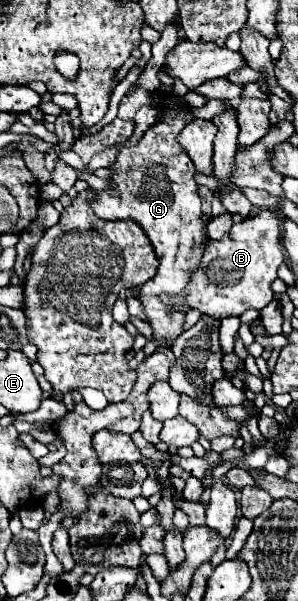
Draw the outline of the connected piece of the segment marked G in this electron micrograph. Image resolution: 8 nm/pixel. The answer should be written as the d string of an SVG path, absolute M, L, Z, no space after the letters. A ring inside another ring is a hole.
M162 112L162 118L160 118L160 122L158 124L154 124L152 128L148 128L146 130L146 134L140 138L140 142L136 144L136 146L122 146L122 150L120 150L120 154L118 154L118 162L112 166L112 170L114 170L114 178L112 178L112 182L116 184L114 186L114 190L108 190L108 192L98 192L98 198L92 202L92 210L100 216L100 218L106 218L106 220L114 220L114 218L132 218L134 222L138 222L144 230L146 230L146 234L148 234L148 238L150 238L150 242L152 242L152 246L154 246L154 250L156 250L156 254L158 254L158 260L160 260L160 268L158 268L158 274L150 280L150 282L146 282L144 286L142 286L142 304L144 304L144 312L148 314L148 324L152 326L152 330L154 330L154 336L156 336L156 344L158 346L172 346L174 344L174 340L180 336L180 332L182 332L182 324L184 324L184 314L174 314L174 318L162 318L162 306L158 306L158 294L162 294L162 292L170 292L170 294L178 294L184 286L186 286L186 282L190 280L188 276L190 276L190 270L194 270L194 266L198 266L198 260L202 258L202 250L204 250L204 240L206 240L206 226L204 226L204 222L202 222L202 212L200 212L200 196L198 196L198 186L196 186L196 182L194 182L194 164L190 162L190 158L188 158L188 154L178 146L178 134L180 134L180 130L186 126L186 122L190 122L192 120L192 116L190 114L178 114L178 116L168 116L166 112Z

